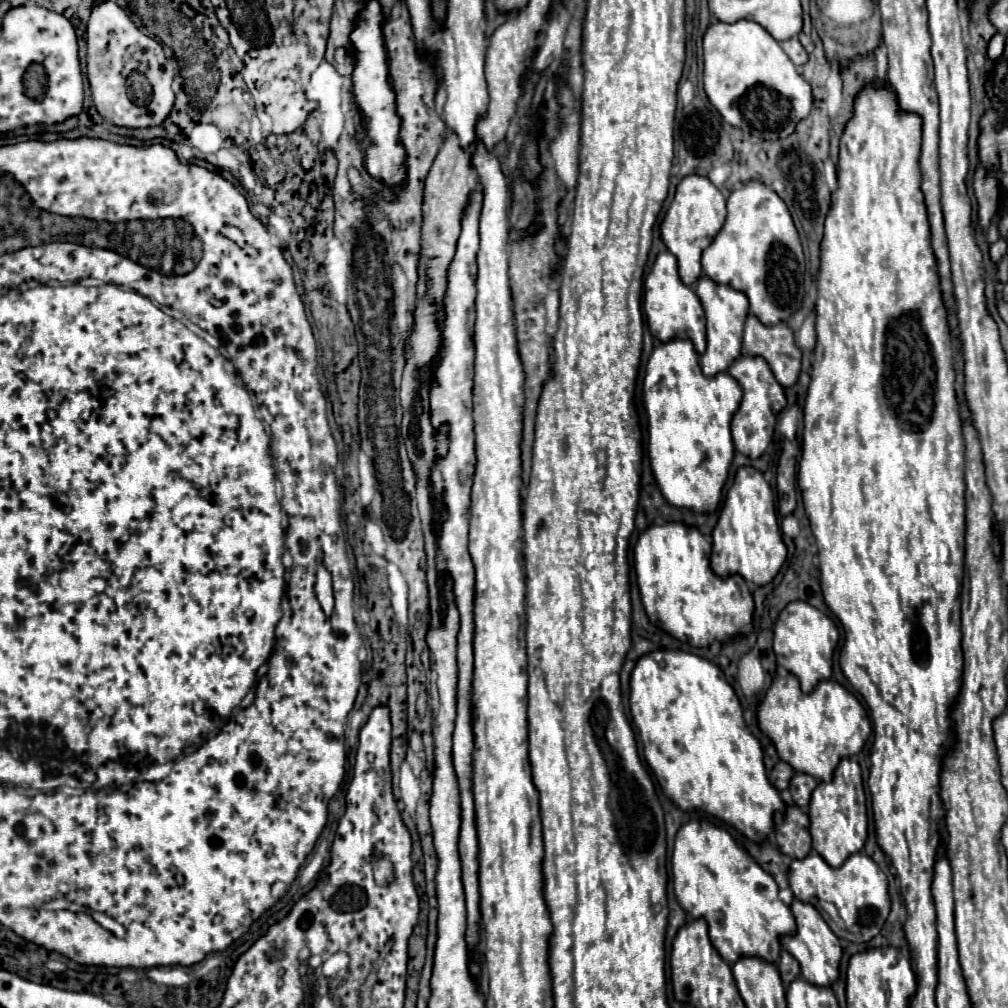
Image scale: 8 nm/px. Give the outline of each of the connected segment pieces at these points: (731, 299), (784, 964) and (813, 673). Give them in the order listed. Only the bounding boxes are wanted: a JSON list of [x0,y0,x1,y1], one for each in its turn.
[[696,276,748,376],[778,950,800,984],[774,600,840,694]]

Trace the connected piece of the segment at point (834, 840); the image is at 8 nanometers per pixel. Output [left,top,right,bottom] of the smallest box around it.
[810,758,868,868]

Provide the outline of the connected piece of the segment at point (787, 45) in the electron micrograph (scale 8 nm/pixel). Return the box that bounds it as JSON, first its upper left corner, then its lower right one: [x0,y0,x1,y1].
[780,36,808,66]

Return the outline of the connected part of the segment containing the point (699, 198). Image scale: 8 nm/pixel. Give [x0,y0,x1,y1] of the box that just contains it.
[660,176,726,286]

